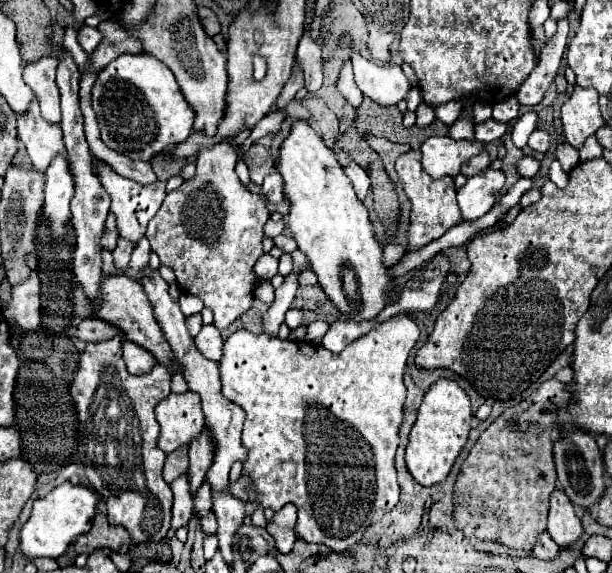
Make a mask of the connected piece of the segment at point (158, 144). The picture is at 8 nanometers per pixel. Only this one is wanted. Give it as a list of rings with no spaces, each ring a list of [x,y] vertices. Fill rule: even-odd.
[[[146,53],[120,55],[106,65],[94,83],[92,105],[102,141],[132,161],[150,161],[166,147],[186,141],[192,133],[194,111],[182,97],[174,73]]]

